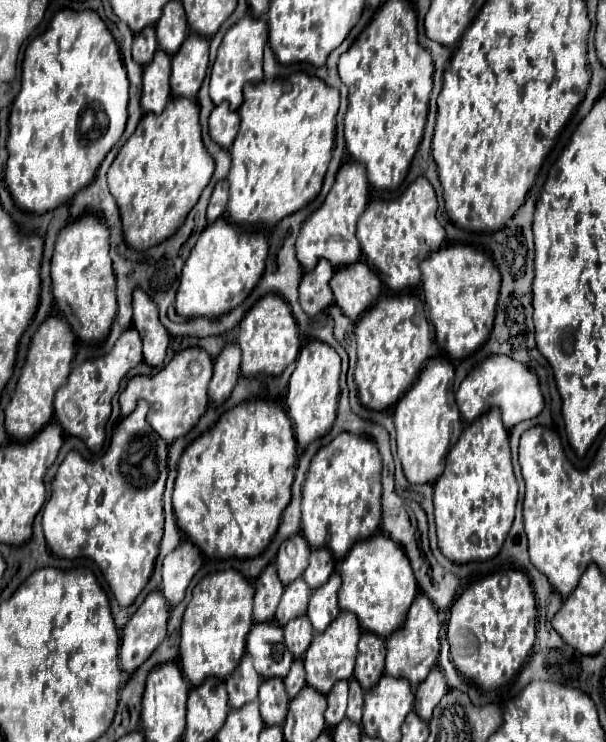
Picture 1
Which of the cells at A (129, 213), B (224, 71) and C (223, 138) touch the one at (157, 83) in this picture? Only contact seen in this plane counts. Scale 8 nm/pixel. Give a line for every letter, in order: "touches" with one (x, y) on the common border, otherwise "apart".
A: touches (162, 111)
B: apart
C: apart

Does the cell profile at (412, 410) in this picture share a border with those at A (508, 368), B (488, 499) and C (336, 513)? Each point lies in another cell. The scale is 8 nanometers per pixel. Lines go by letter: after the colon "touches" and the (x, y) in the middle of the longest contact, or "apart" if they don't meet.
A: touches (458, 408)
B: touches (448, 452)
C: apart

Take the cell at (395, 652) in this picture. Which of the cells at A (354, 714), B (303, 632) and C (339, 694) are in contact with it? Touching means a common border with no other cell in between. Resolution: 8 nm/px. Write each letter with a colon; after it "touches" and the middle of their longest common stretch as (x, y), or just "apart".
A: apart
B: apart
C: apart

